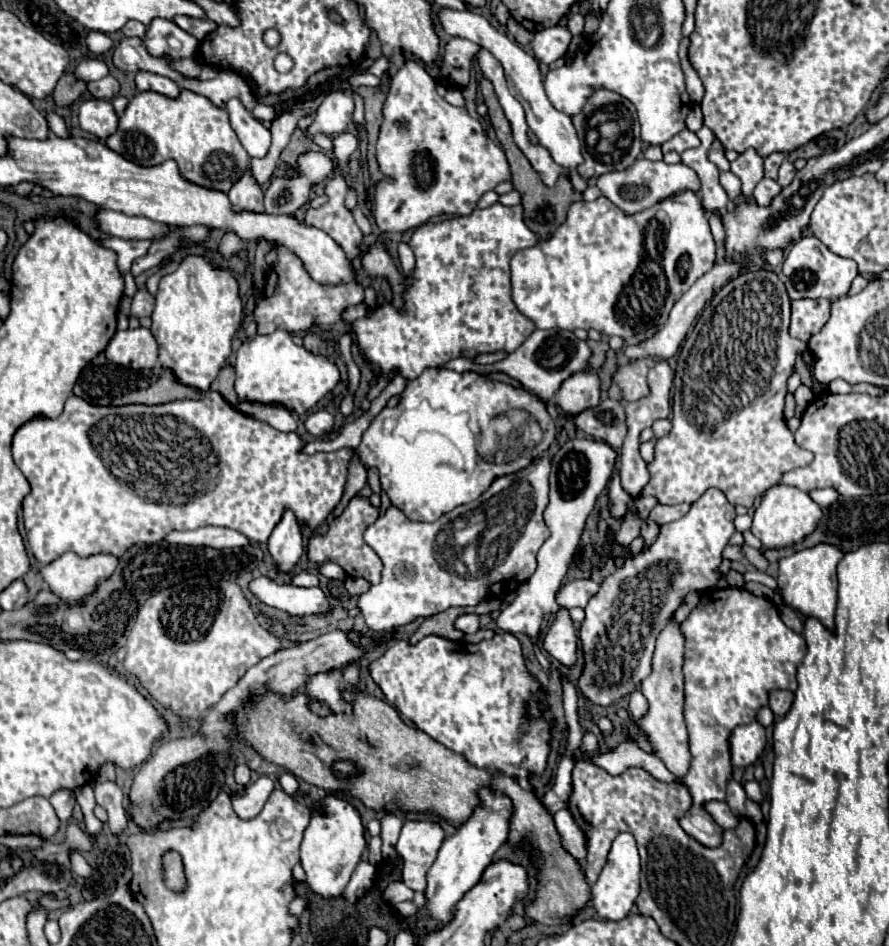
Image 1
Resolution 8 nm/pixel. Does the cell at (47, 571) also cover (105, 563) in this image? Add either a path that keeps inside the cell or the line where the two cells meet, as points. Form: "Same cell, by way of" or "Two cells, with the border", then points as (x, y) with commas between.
Same cell, by way of (54, 577)

